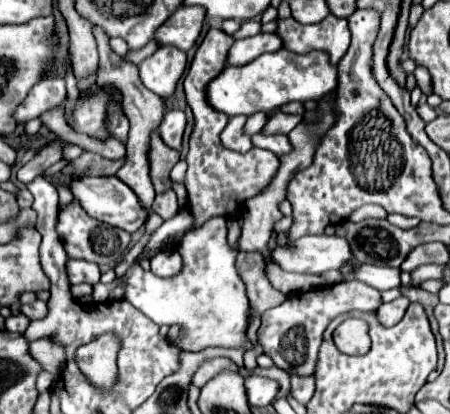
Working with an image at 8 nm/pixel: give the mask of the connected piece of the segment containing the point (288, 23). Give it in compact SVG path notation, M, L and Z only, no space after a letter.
M326 16L322 22L316 24L300 24L294 18L278 18L276 34L282 40L282 48L296 52L296 54L308 54L312 50L322 50L330 56L332 64L338 64L338 60L346 54L350 46L350 30L346 18Z

